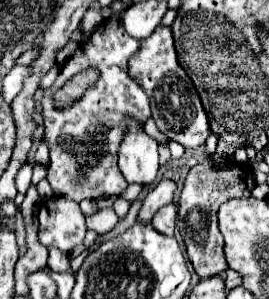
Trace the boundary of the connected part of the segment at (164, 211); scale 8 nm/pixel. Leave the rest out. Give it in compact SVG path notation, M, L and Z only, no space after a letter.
M170 202L164 208L160 208L156 212L156 216L152 218L152 224L158 232L162 232L166 236L172 236L174 230L176 230L176 204Z

